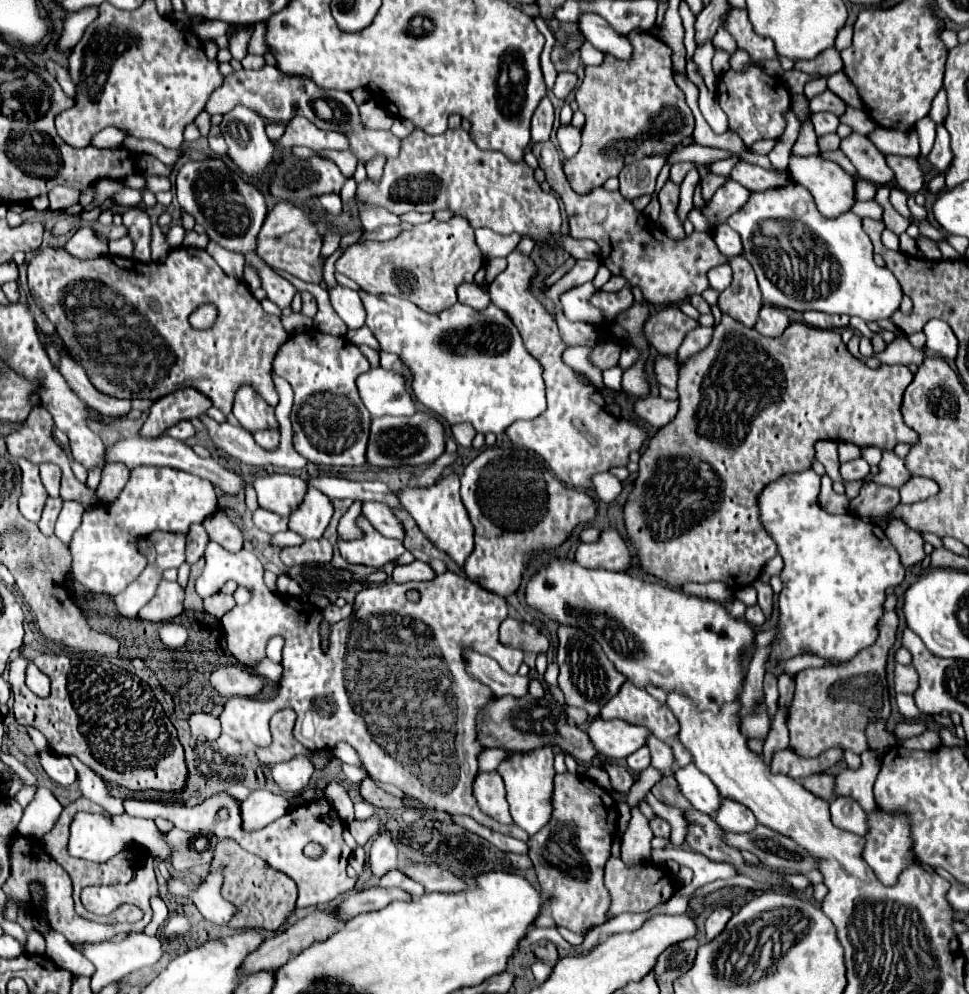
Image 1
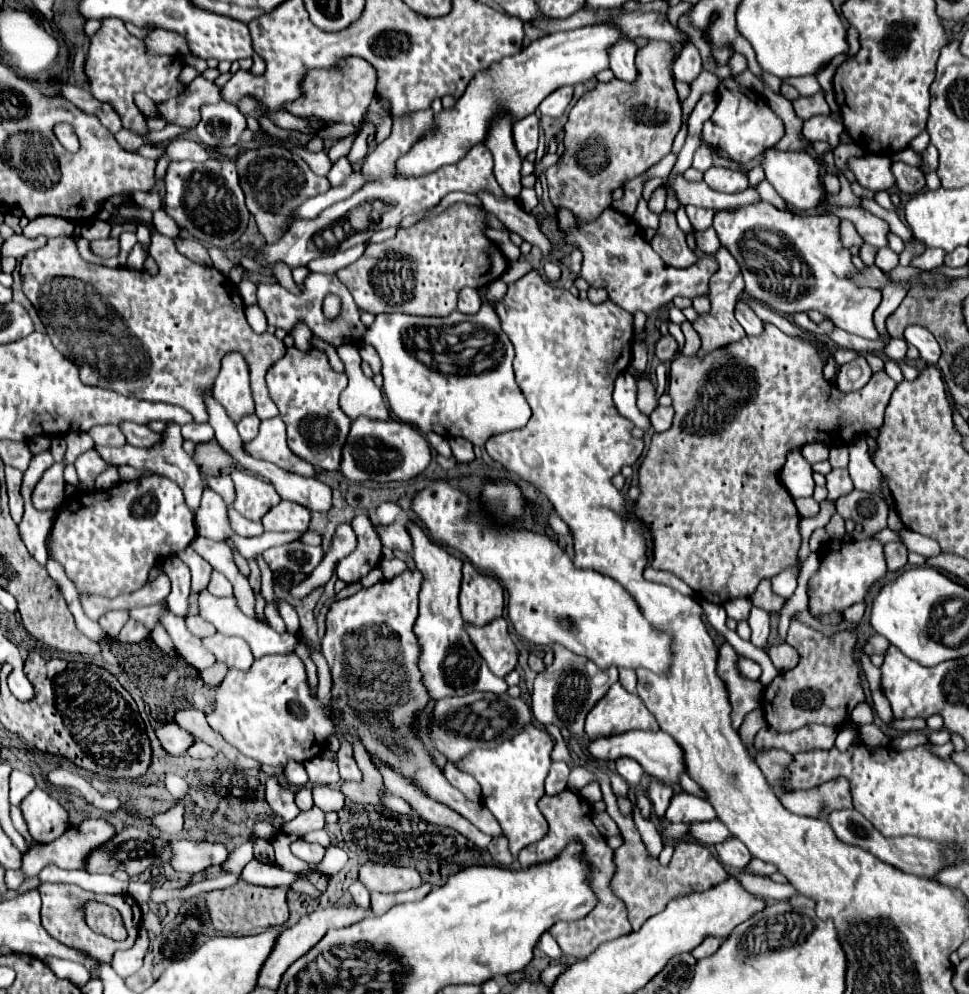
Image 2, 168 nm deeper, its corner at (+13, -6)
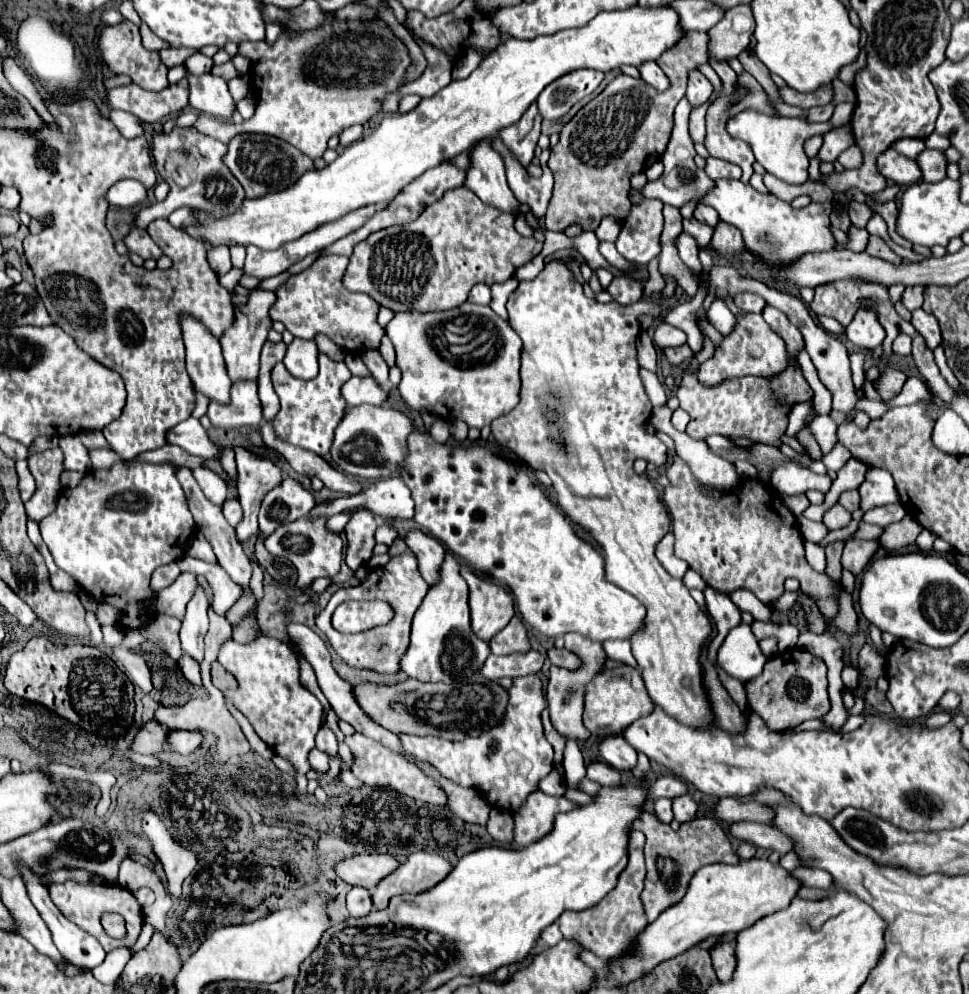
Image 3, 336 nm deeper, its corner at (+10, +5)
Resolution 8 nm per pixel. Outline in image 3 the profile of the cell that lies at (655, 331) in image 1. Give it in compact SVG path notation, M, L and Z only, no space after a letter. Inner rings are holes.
M688 344L672 346L672 348L664 348L664 354L666 354L666 358L670 360L672 366L680 366L680 364L684 364L686 360L690 360L690 358L694 356L694 352L690 350Z

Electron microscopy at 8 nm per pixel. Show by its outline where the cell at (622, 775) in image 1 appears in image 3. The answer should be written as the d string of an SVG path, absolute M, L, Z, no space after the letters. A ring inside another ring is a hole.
M642 810L632 826L638 828L640 832L644 832L644 836L646 836L644 856L646 856L648 874L646 874L646 882L644 882L644 890L642 890L642 906L644 906L648 922L656 920L660 912L664 912L666 908L676 904L686 894L688 882L698 868L708 866L708 864L718 864L718 862L722 862L722 864L738 862L738 856L732 850L728 832L722 828L720 822L716 822L712 818L696 818L690 822L684 822L680 826L680 830L674 832L668 824L660 824L654 814L650 814L648 810ZM664 860L672 862L670 872L664 872L664 868L662 868Z

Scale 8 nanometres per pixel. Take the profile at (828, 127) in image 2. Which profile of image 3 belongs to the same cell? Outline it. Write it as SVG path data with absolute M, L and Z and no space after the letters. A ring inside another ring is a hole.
M828 104L828 106L816 106L816 108L810 108L808 110L808 122L828 122L832 118L832 112L834 112L834 104Z

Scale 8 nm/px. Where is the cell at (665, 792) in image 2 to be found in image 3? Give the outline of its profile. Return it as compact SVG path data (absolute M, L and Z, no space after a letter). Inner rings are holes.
M660 798L654 802L654 812L656 812L656 818L664 824L670 824L672 822L672 808L670 808L670 798Z

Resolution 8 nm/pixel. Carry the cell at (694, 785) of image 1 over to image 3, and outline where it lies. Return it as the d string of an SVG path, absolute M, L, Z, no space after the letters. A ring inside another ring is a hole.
M684 794L684 796L678 796L672 800L672 810L674 810L674 820L678 820L682 824L696 816L696 802L688 794Z

